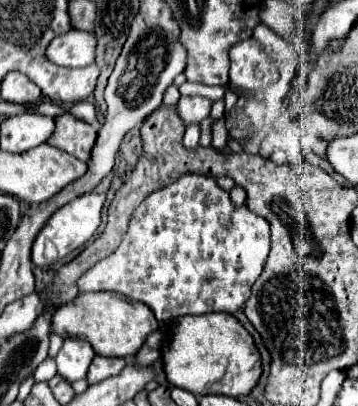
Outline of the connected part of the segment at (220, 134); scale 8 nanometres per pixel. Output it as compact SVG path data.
M220 119L218 123L214 123L212 131L214 131L212 147L214 147L214 149L218 149L218 151L224 151L224 149L226 149L228 138L228 131L226 130L226 127L224 127L224 119Z

